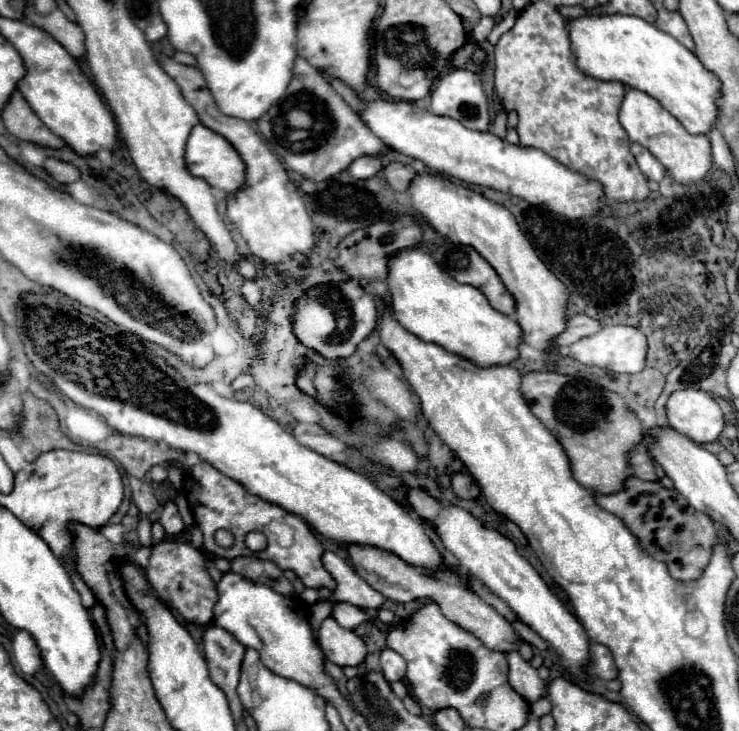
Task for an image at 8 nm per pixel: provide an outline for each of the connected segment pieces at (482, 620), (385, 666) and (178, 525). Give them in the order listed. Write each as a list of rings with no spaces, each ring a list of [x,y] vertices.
[[[348,544],[346,550],[350,554],[352,566],[358,572],[358,576],[364,578],[384,598],[390,598],[396,602],[410,602],[410,600],[418,600],[418,598],[434,600],[440,606],[440,610],[444,612],[444,616],[448,616],[448,620],[452,620],[454,624],[460,624],[460,628],[464,628],[466,632],[472,632],[490,650],[498,650],[498,652],[518,650],[520,636],[512,630],[510,622],[504,616],[500,616],[492,606],[488,606],[484,600],[480,600],[474,592],[460,586],[458,582],[438,580],[438,578],[426,574],[422,566],[412,566],[412,564],[404,562],[400,556],[386,552],[382,548],[376,548],[376,546]]]
[[[386,648],[380,654],[380,664],[382,664],[382,672],[384,672],[384,676],[386,676],[388,682],[396,682],[396,680],[402,680],[404,678],[406,660],[398,652]]]
[[[168,500],[168,502],[164,504],[162,516],[160,516],[160,524],[164,526],[164,530],[166,530],[168,534],[178,534],[178,532],[184,530],[184,522],[182,522],[182,518],[180,518],[180,514],[178,514],[178,508],[176,508],[176,504],[174,504],[172,500]]]

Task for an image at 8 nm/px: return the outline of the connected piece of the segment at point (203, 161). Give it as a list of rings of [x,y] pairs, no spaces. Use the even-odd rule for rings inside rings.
[[[196,124],[190,132],[190,138],[188,138],[188,144],[186,144],[186,164],[188,164],[188,170],[194,176],[208,180],[214,188],[220,188],[224,192],[234,194],[244,186],[246,168],[244,168],[240,154],[236,152],[236,148],[232,148],[232,144],[224,136],[212,132],[204,124]]]

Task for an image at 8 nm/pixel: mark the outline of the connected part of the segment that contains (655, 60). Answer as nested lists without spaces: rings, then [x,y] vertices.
[[[584,16],[568,22],[578,68],[598,80],[618,80],[656,98],[690,134],[708,134],[716,126],[720,80],[708,72],[694,52],[638,16]]]

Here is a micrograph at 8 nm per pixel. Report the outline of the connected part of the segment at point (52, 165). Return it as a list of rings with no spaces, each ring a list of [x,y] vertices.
[[[48,158],[44,162],[44,170],[58,182],[58,184],[72,184],[80,178],[80,172],[68,164],[68,162],[60,162],[56,158]]]

